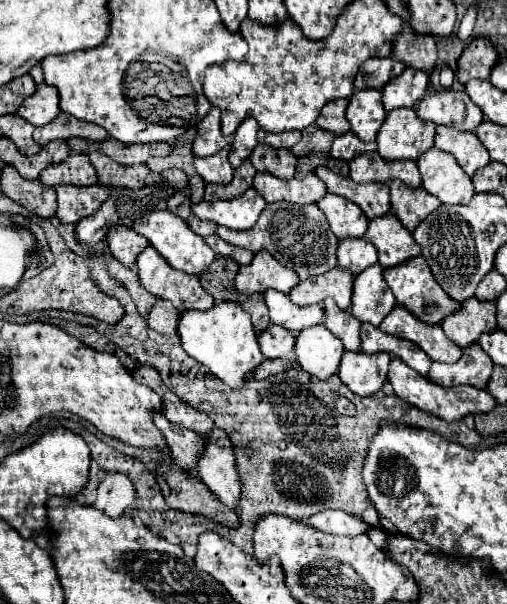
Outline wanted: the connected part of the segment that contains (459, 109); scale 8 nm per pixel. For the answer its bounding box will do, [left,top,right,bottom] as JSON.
[417,92,483,132]

